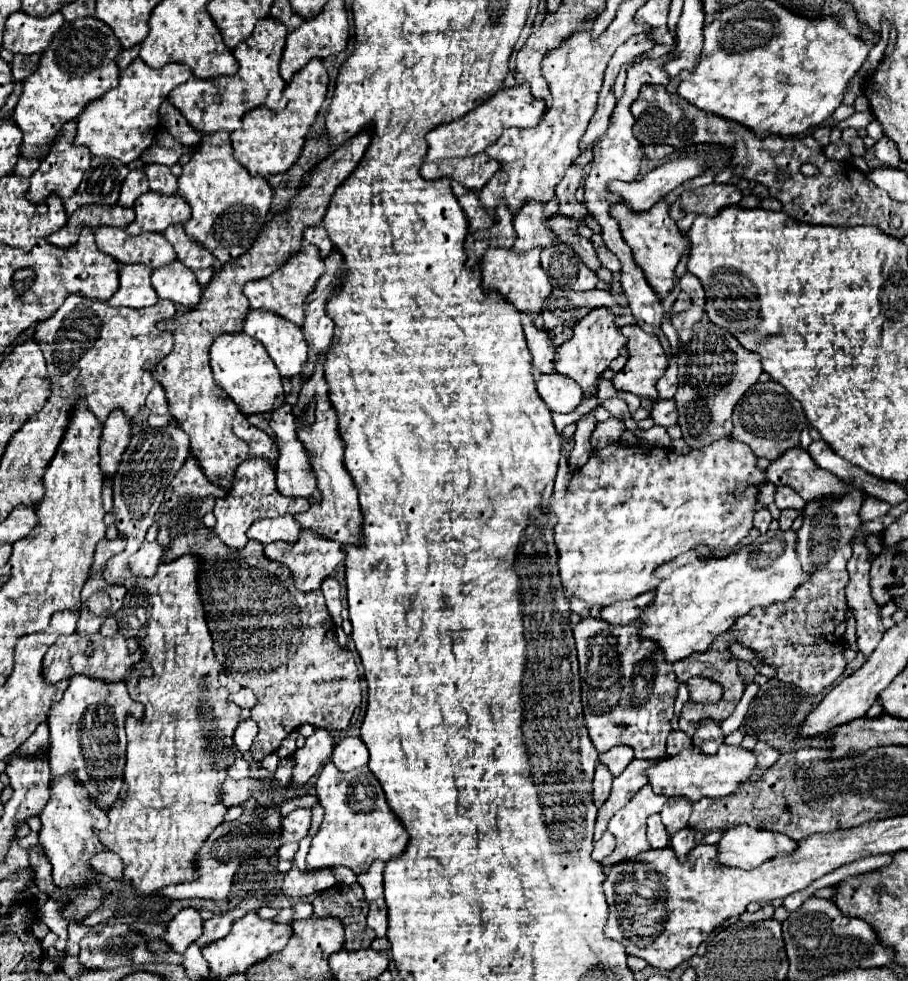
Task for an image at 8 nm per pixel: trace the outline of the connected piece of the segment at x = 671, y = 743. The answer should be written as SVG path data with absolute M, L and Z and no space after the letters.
M674 730L668 738L666 752L668 752L668 756L676 756L678 752L682 752L684 748L690 748L690 746L692 746L692 738L680 730Z

